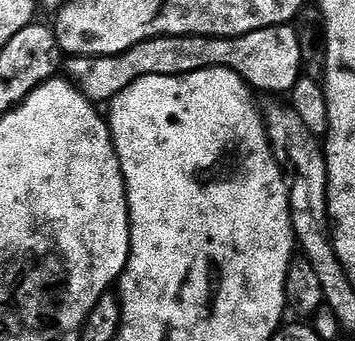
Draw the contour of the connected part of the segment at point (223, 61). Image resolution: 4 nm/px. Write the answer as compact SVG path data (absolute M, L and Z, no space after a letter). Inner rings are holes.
M290 24L268 26L243 36L154 36L121 56L75 56L65 62L78 91L95 102L113 100L131 82L145 76L183 76L205 68L231 68L259 93L289 93L303 75L302 40Z

